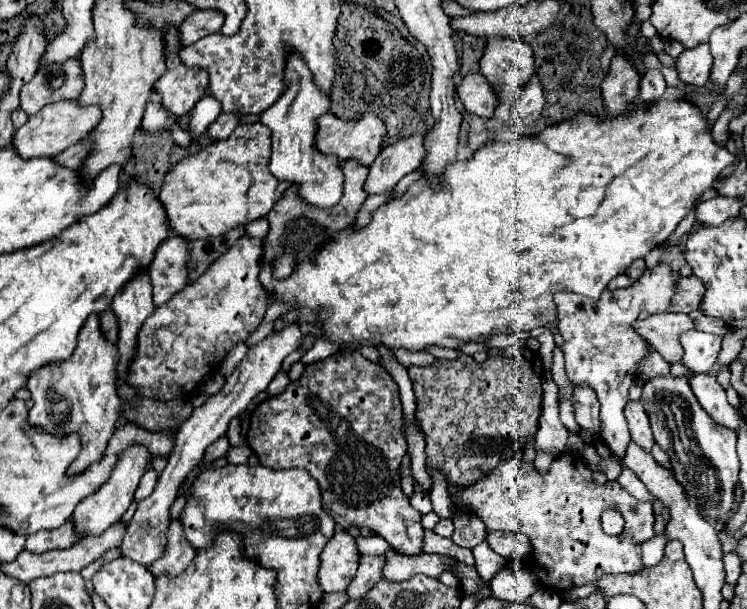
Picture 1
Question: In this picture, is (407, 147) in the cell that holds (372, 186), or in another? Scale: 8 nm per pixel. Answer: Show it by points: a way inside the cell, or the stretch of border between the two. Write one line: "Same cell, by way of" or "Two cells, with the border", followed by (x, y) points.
Same cell, by way of (389, 168)

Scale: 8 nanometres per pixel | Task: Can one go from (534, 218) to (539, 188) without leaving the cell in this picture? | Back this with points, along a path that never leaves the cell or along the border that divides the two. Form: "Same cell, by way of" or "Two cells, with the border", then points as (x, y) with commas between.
Same cell, by way of (533, 203)

